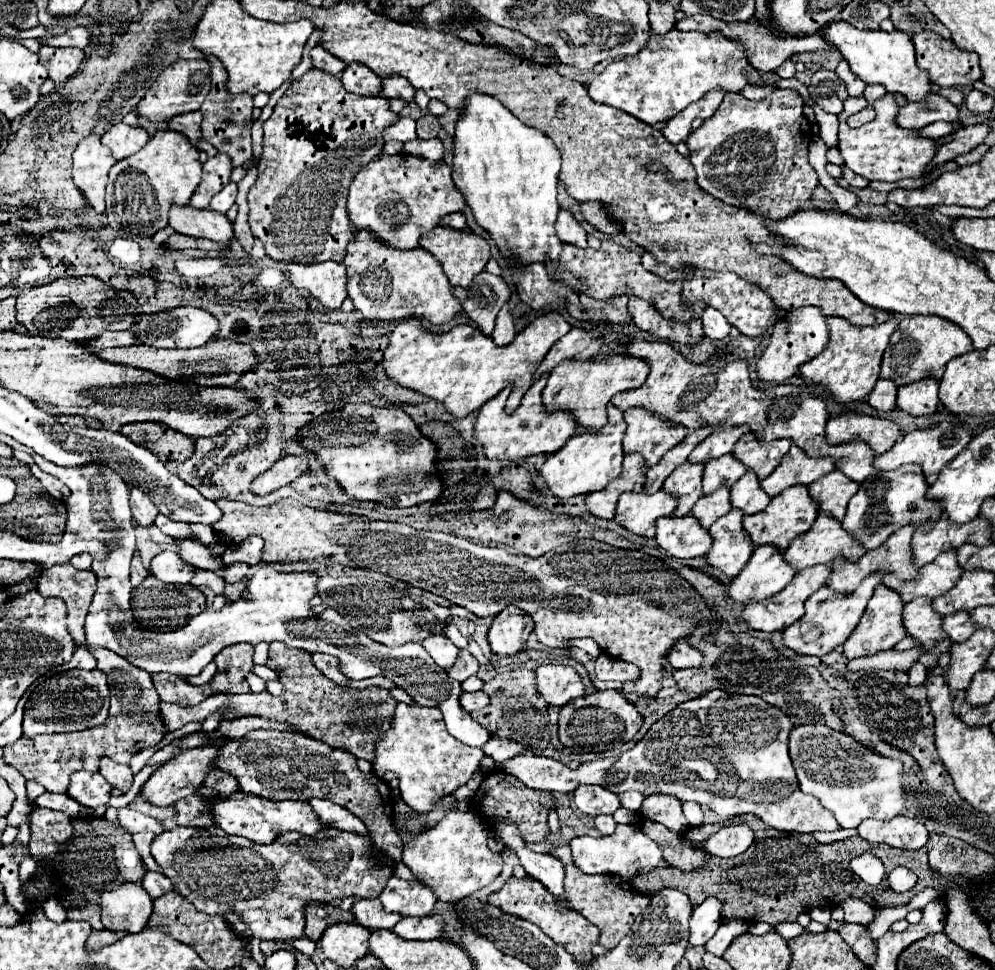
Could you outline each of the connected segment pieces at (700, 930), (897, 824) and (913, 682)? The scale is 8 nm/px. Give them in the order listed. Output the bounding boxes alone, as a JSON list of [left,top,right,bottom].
[[688,898,720,946],[858,816,928,850],[908,664,926,686]]

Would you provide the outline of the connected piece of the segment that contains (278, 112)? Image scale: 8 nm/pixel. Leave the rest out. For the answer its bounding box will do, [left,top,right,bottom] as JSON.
[248,70,398,264]

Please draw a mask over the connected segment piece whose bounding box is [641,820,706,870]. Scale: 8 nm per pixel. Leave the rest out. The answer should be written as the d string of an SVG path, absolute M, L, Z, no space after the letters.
M644 821L642 831L663 850L663 858L670 866L680 870L694 870L706 862L706 852L682 844L682 835L672 832L663 824Z

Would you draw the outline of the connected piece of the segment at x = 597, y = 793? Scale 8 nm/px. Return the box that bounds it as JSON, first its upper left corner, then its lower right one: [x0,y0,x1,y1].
[576,786,620,816]

